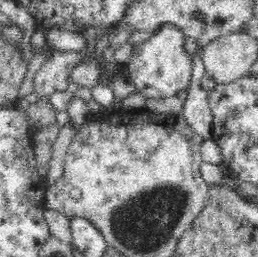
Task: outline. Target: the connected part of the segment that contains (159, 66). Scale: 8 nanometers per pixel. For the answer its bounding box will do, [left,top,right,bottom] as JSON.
[127,24,192,98]

